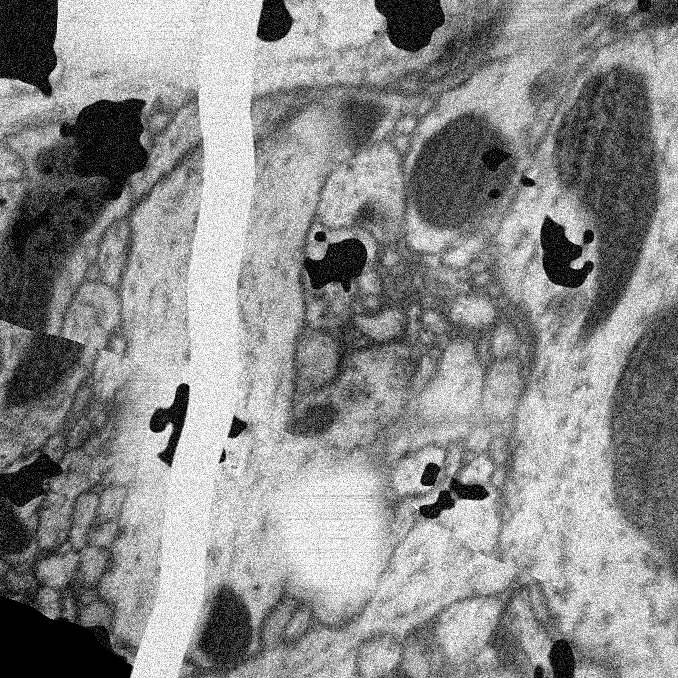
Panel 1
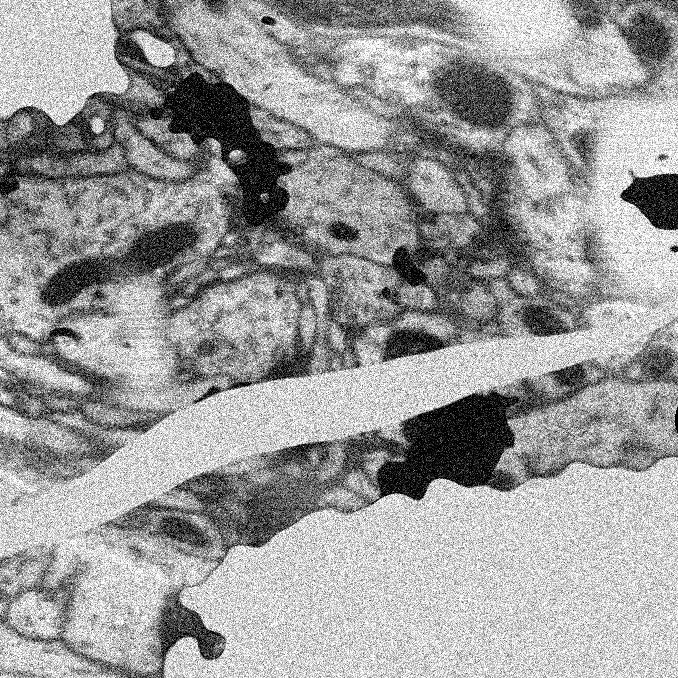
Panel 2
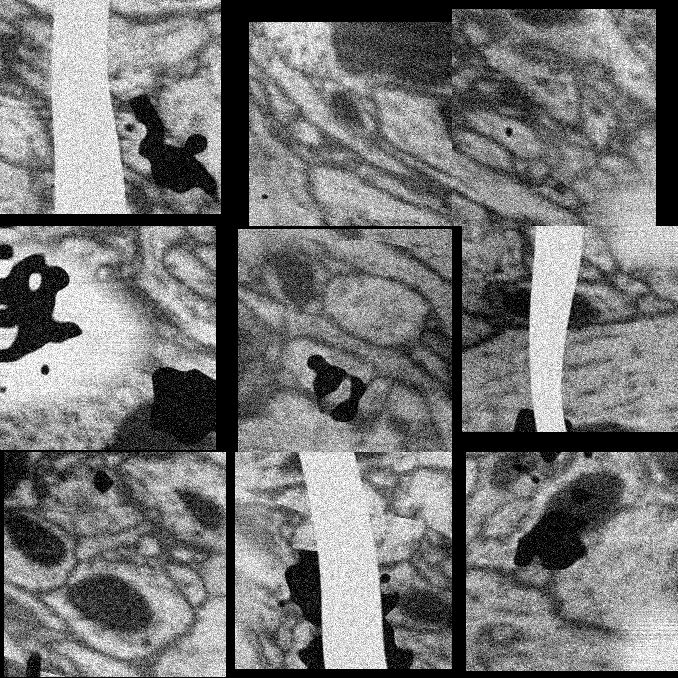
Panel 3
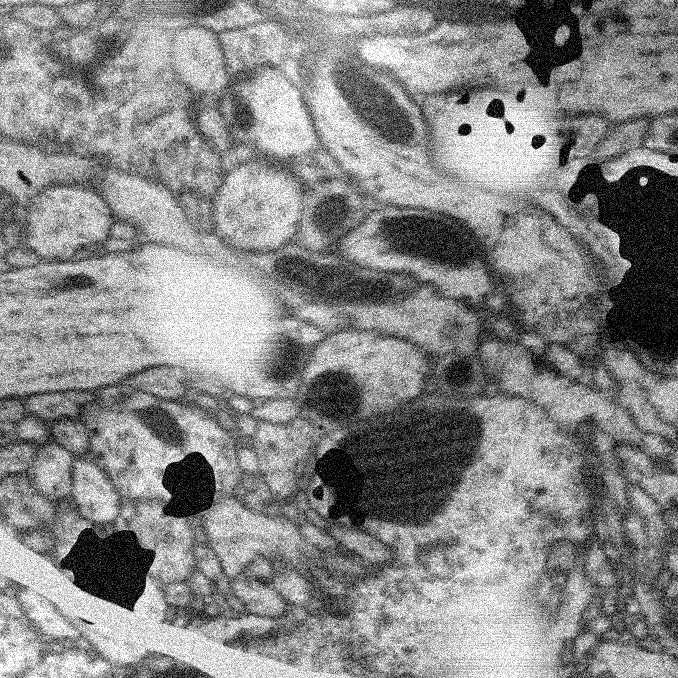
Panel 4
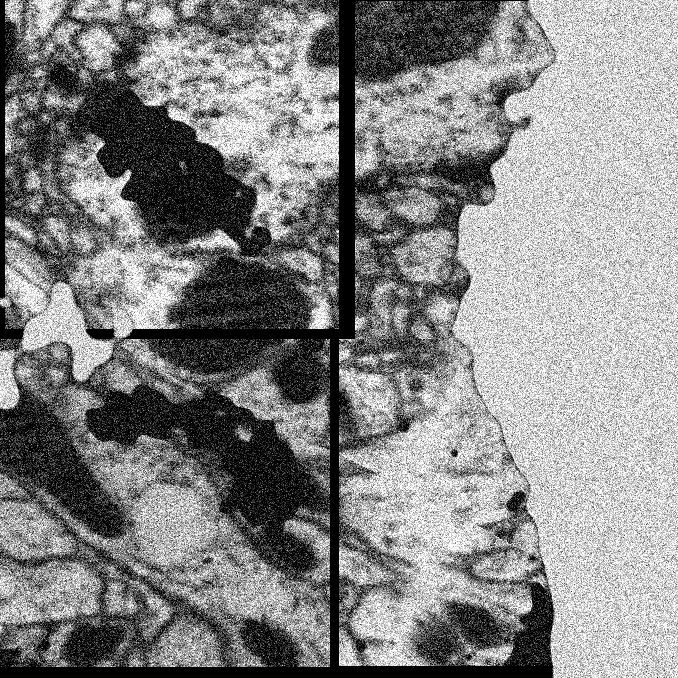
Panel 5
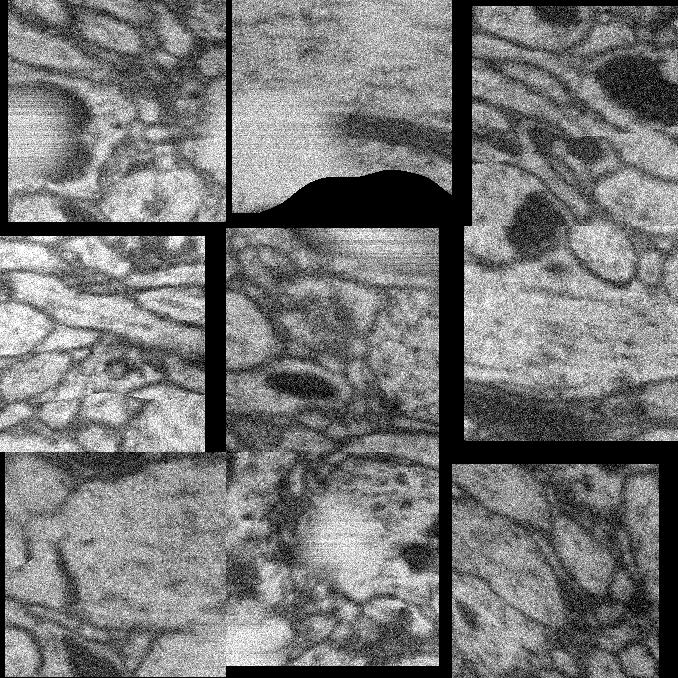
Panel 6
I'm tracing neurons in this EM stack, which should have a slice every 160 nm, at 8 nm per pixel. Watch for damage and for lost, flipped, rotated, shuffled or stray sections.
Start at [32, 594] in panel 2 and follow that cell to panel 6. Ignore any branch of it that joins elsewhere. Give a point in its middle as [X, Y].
[99, 441]

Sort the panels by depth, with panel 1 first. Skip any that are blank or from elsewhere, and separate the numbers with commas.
1, 5, 4, 3, 6, 2

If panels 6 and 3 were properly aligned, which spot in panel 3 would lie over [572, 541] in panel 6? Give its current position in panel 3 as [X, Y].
[46, 136]

